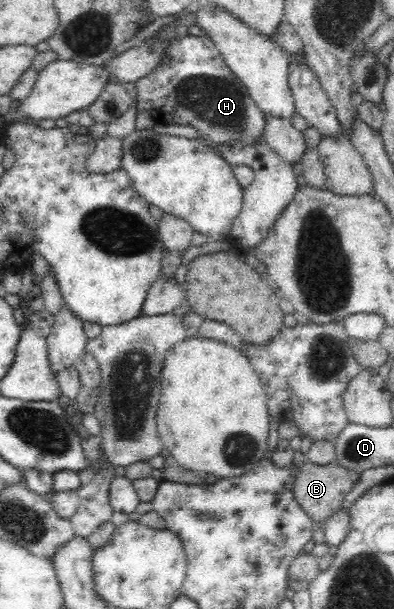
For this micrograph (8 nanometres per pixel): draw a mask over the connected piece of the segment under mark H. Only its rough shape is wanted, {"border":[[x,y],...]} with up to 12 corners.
{"border":[[182,36],[135,82],[157,127],[261,140],[264,114],[210,38]]}

